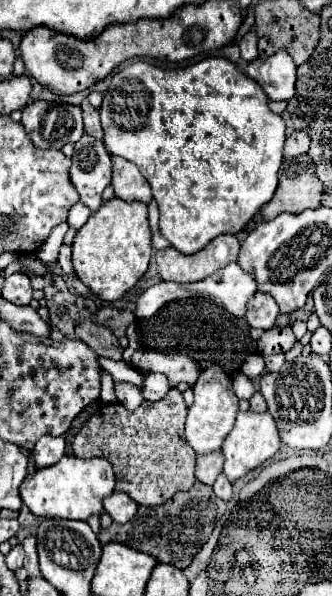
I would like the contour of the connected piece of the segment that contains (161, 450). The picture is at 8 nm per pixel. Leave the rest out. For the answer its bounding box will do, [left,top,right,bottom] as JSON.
[74,387,196,505]

